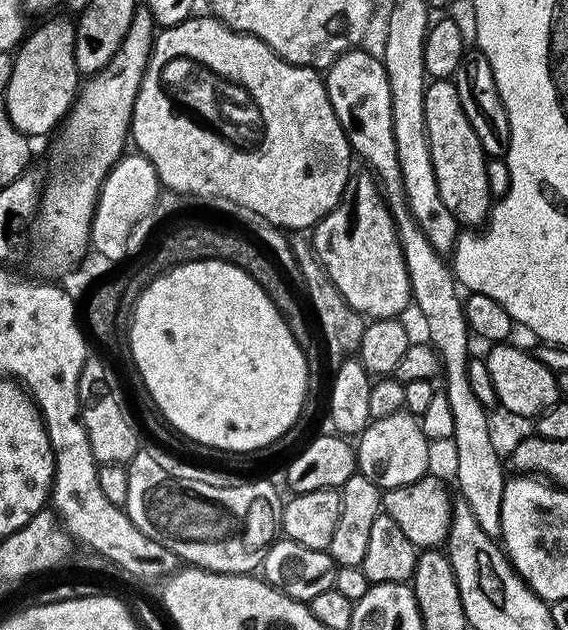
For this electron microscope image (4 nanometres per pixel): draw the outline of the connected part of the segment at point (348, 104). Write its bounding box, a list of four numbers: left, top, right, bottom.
[324,50,508,537]

